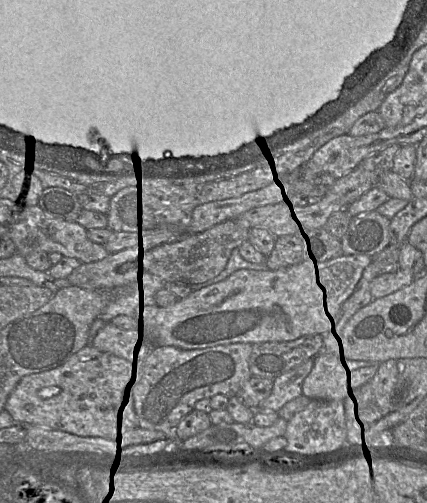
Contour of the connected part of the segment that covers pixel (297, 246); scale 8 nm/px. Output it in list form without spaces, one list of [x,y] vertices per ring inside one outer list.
[[[282,235],[276,237],[275,246],[266,257],[265,266],[269,270],[277,270],[308,260],[320,258],[312,256],[310,243],[304,235]]]

